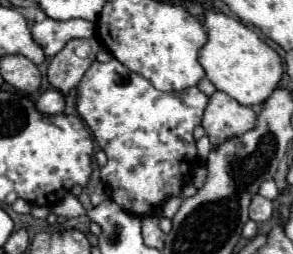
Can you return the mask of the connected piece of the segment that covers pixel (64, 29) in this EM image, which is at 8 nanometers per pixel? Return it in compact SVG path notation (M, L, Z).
M43 19L41 23L35 23L31 27L33 41L43 47L43 53L47 57L53 57L59 53L69 39L75 37L95 37L95 25L85 19L71 19L71 21L55 21L55 19Z

